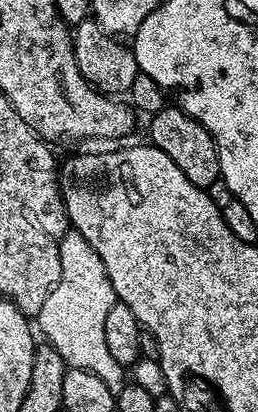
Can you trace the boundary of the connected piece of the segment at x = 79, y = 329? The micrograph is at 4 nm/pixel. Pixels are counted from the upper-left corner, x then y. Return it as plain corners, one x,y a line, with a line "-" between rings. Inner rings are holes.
67,229
60,244
60,280
52,288
48,300
44,300
44,308
40,308
36,315
36,326
40,334
42,329
48,345
60,352
69,369
100,376
116,396
120,388
126,386
128,374
112,357
112,352
108,352
108,343
104,340
104,319
115,301
112,280
108,280
108,272
104,272
104,264
100,256
96,256
92,244
88,244
77,230

